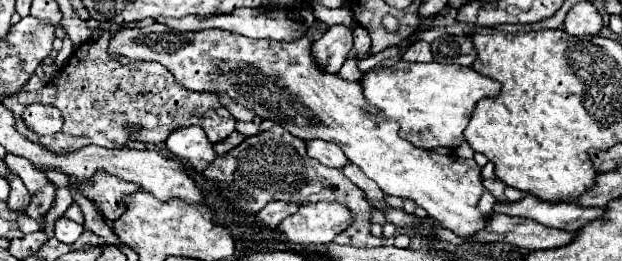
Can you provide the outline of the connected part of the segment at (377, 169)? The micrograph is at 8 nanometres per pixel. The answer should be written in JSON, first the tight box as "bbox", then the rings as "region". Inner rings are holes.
{"bbox":[109,24,487,238],"region":[[[151,24],[145,28],[127,26],[113,34],[109,44],[109,56],[127,58],[131,62],[159,62],[163,64],[179,84],[195,92],[227,92],[229,98],[237,104],[253,110],[261,118],[269,118],[275,124],[281,124],[293,136],[301,140],[321,138],[335,142],[345,156],[359,166],[385,194],[399,196],[403,200],[413,200],[419,208],[427,212],[443,228],[453,234],[467,238],[475,236],[487,224],[487,214],[477,208],[477,202],[483,192],[481,184],[481,166],[475,160],[459,158],[457,154],[437,154],[433,150],[415,148],[399,136],[399,124],[395,120],[373,118],[377,112],[367,104],[363,88],[359,82],[345,82],[337,74],[327,74],[313,64],[311,58],[311,38],[303,36],[295,42],[277,42],[277,40],[251,40],[225,30],[201,30],[201,32],[175,32],[163,24]]]}

